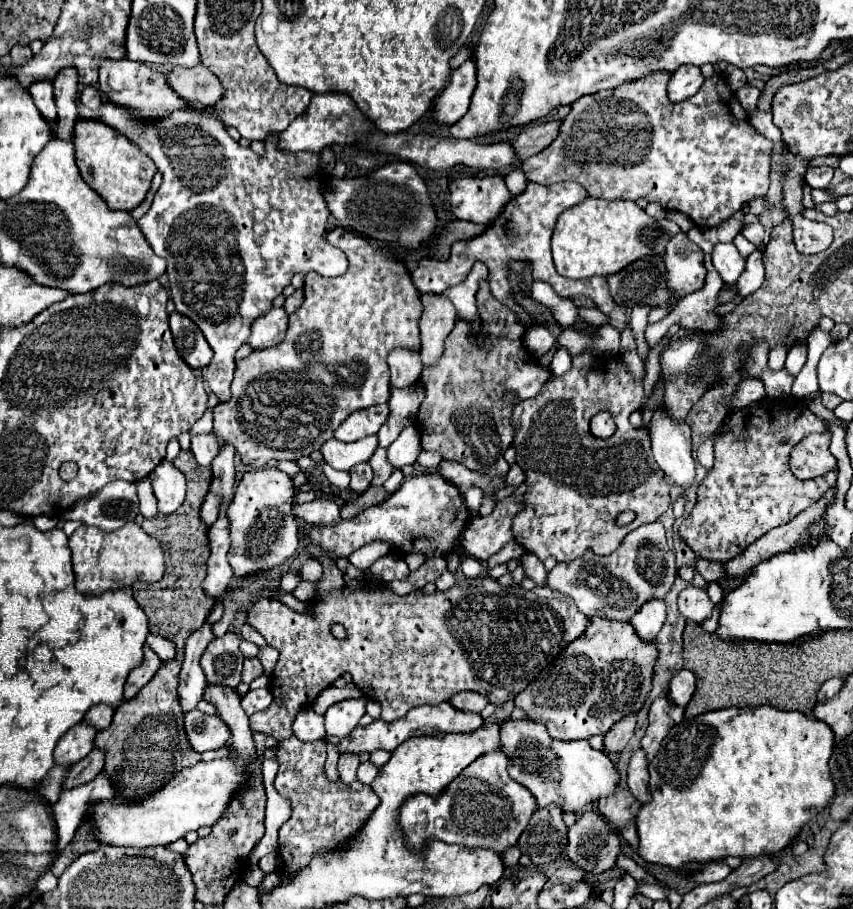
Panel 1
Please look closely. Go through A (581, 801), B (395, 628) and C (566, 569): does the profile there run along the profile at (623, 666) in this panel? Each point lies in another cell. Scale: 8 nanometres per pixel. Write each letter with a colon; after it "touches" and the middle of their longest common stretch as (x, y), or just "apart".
A: touches (551, 735)
B: touches (573, 641)
C: touches (610, 619)

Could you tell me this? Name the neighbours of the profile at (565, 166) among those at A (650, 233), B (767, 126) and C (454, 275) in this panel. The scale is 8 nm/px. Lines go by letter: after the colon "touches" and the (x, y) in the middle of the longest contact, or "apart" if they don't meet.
A: touches (611, 199)
B: touches (758, 130)
C: touches (582, 186)

